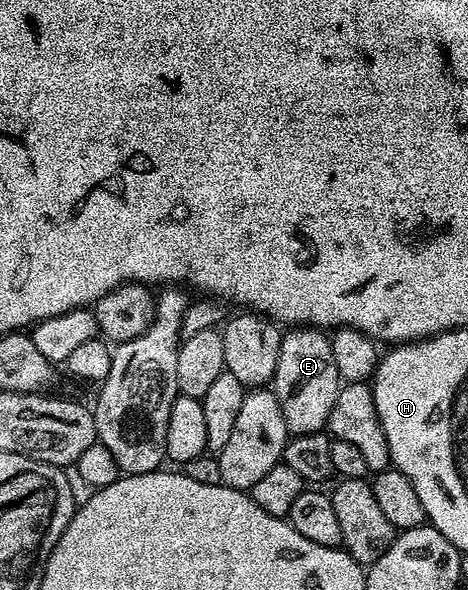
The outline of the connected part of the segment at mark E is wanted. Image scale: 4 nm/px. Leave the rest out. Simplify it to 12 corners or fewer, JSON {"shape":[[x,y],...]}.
{"shape":[[323,329],[280,339],[274,393],[289,435],[327,427],[342,385]]}

